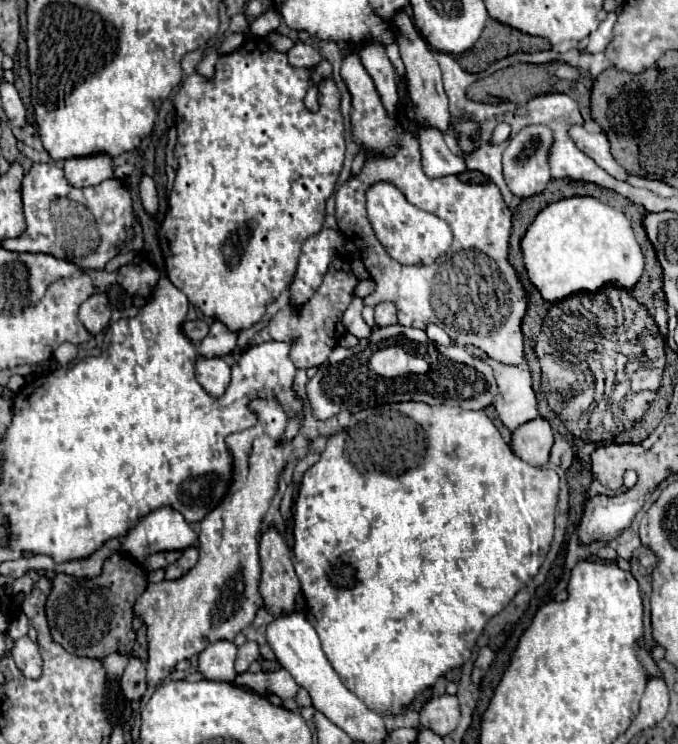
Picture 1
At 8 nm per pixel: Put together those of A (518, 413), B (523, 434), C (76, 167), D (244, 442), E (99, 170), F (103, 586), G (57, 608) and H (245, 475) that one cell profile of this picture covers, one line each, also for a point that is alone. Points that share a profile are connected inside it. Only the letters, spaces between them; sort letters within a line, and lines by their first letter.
A
B
C E
D H
F G

